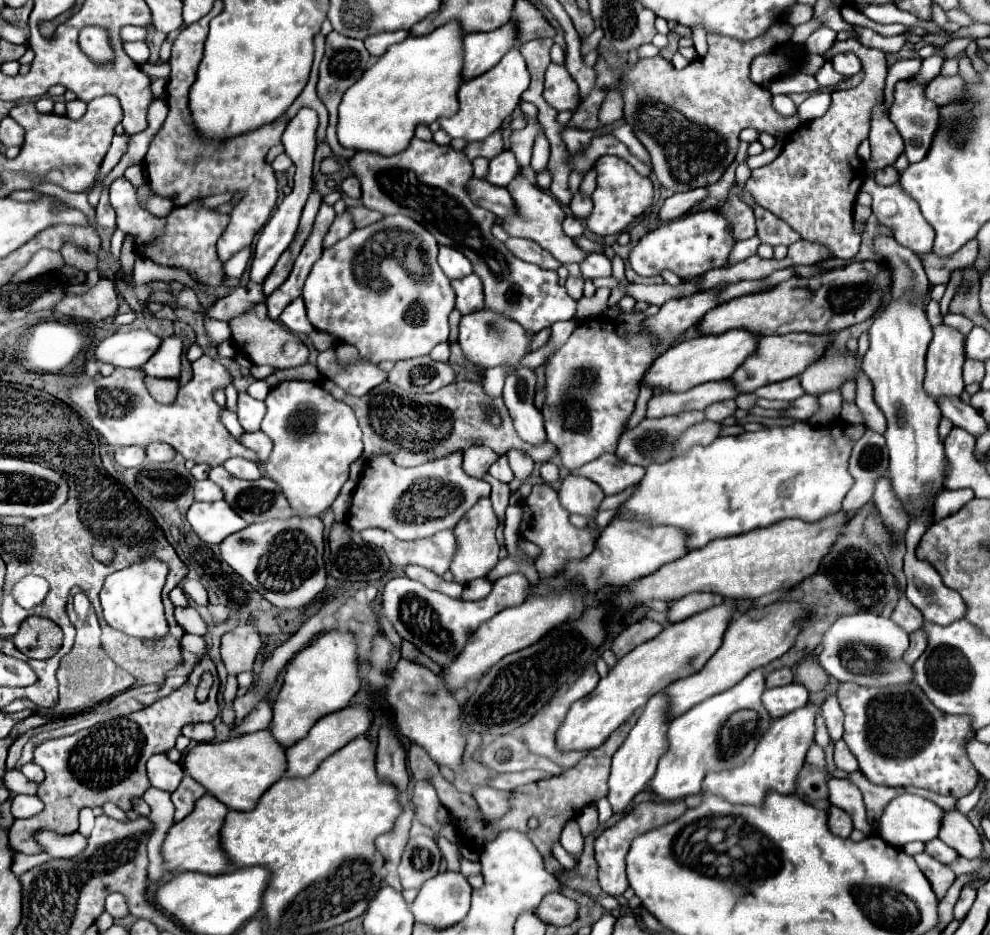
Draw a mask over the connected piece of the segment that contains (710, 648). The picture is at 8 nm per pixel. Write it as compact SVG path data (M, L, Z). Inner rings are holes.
M734 602L720 604L716 608L702 610L698 614L692 614L680 622L664 626L664 630L648 640L646 644L634 648L634 652L626 654L622 660L616 662L616 666L608 672L606 678L598 682L594 692L590 696L578 700L572 704L562 728L558 730L558 748L562 750L594 750L602 746L608 736L624 724L638 708L644 708L644 704L650 700L650 696L662 692L672 682L692 676L694 672L700 672L704 664L714 656L714 652L722 644L722 636L736 612Z

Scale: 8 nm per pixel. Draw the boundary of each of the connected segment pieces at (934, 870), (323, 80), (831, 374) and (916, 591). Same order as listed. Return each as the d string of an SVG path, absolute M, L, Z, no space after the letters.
M926 852L916 854L916 856L914 856L914 860L916 860L916 864L920 866L920 870L924 872L924 876L930 880L930 884L932 884L932 890L934 890L936 898L938 898L938 900L942 900L942 898L946 896L948 888L952 886L952 882L956 880L954 872L952 872L948 866L940 864L938 860L934 860L932 856L928 856Z
M332 32L328 34L326 38L326 52L324 52L324 58L322 58L322 64L320 64L320 82L318 82L318 96L320 100L326 104L328 112L330 112L330 124L328 124L328 134L326 134L326 140L330 146L334 146L334 154L336 158L340 160L348 160L352 158L358 150L354 148L344 148L338 138L336 138L336 124L338 124L338 104L342 100L342 94L362 78L362 74L366 72L366 66L368 66L368 60L370 60L370 54L368 50L364 48L364 42L362 40L354 40L354 38L346 38L338 32Z
M828 350L824 358L806 368L800 376L800 384L808 394L820 396L824 392L840 390L844 382L856 380L856 362L850 354L836 354Z
M928 516L926 518L920 518L916 522L912 522L908 526L908 532L906 532L906 554L904 554L904 574L906 574L906 598L922 612L924 620L926 622L932 622L932 624L940 624L940 626L948 626L956 620L962 620L966 616L966 602L962 600L962 596L958 592L954 592L952 588L944 586L940 574L926 562L926 560L920 560L916 556L916 548L920 544L920 538L924 534L924 530L928 528Z

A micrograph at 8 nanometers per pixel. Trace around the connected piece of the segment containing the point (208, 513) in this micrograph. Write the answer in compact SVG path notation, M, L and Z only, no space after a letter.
M194 502L188 510L194 532L210 544L220 544L226 536L246 528L246 522L224 502Z

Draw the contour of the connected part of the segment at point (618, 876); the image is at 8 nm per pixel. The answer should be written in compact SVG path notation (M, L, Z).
M682 800L676 802L640 802L632 806L628 814L624 814L614 826L606 828L596 840L594 840L594 858L598 862L598 874L600 874L600 886L606 894L610 896L620 896L628 888L628 878L626 878L626 854L630 850L630 844L636 836L660 828L666 822L676 820L686 812L686 804Z

